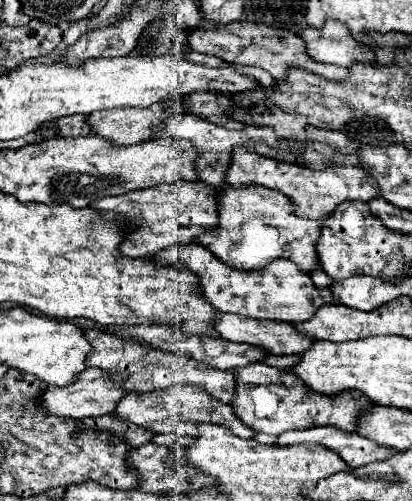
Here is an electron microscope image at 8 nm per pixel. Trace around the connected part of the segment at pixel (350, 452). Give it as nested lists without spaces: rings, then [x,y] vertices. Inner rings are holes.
[[[315,427],[307,431],[287,431],[277,437],[279,445],[295,445],[295,443],[319,443],[333,453],[339,453],[343,461],[355,469],[373,461],[381,461],[393,455],[395,449],[377,445],[373,441],[367,441],[365,437],[349,431],[341,431],[337,427]]]

